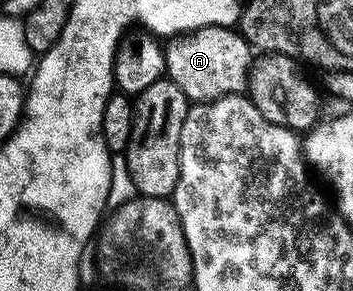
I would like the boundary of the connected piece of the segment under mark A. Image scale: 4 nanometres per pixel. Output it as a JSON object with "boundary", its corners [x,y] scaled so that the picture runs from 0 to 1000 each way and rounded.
{"boundary":[[[572,89],[493,120],[476,144],[484,148],[467,158],[470,265],[501,289],[544,354],[592,351],[640,323],[688,323],[697,313],[717,172],[686,113],[637,89]]]}

